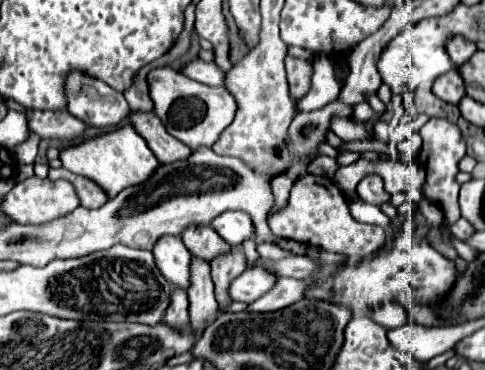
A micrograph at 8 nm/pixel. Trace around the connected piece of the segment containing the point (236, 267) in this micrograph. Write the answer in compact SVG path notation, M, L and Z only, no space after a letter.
M232 246L230 252L212 258L210 266L212 266L212 280L216 284L218 304L228 306L230 300L226 300L226 284L230 284L234 276L240 276L246 270L246 256L240 248Z

